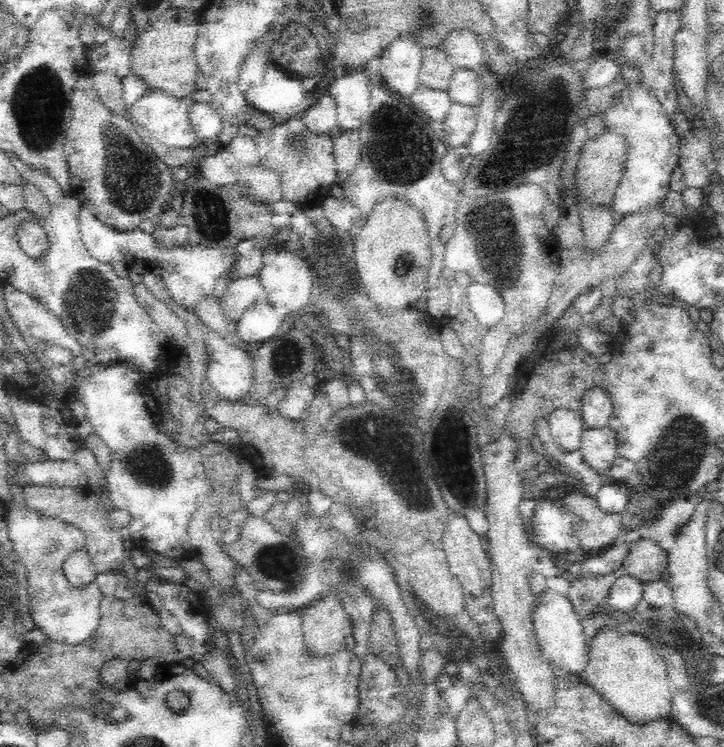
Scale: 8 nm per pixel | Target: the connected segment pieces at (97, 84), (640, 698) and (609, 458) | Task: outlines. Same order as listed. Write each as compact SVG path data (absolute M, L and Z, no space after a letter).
M106 70L95 71L92 76L94 90L104 106L114 113L125 115L126 103L123 101L123 82L115 74Z
M604 627L588 646L588 664L578 677L598 692L620 716L638 724L672 716L673 696L668 692L668 672L654 644L634 632Z
M608 427L586 428L581 436L579 451L590 468L604 473L617 457L617 434Z

